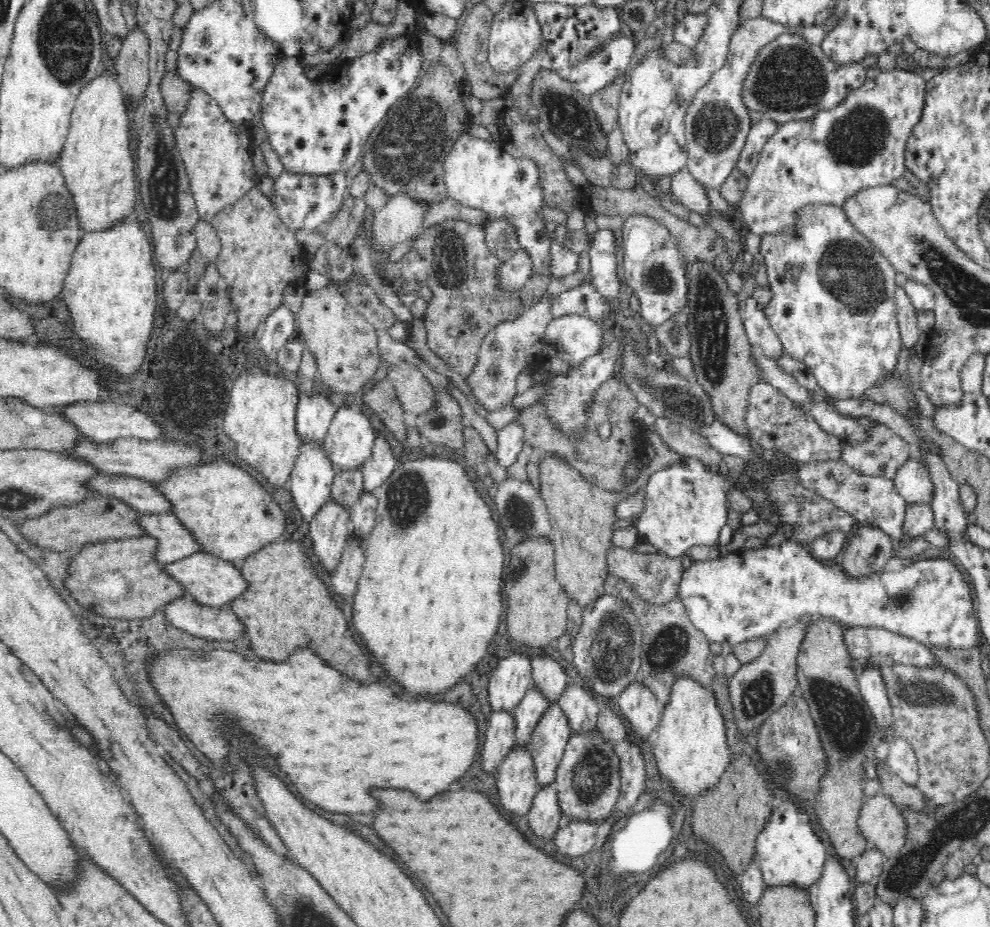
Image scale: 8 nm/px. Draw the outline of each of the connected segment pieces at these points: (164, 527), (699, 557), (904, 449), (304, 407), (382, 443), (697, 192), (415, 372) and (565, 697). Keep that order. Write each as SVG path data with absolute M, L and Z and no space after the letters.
M169 513L142 514L132 520L132 523L136 523L136 527L140 527L144 534L156 539L152 559L156 559L161 565L170 564L174 560L190 556L192 552L200 551L192 535L188 535L188 531Z
M718 541L714 544L692 544L680 556L668 556L667 553L659 552L657 549L644 552L642 548L634 545L633 548L626 550L610 542L605 556L605 566L608 573L616 578L622 578L631 590L638 590L638 600L644 600L651 606L666 608L679 596L680 582L685 572L684 562L688 559L690 562L718 559L720 557L718 546L720 546Z
M876 424L871 428L871 435L864 442L842 445L844 445L844 448L841 459L846 463L846 466L862 476L869 477L893 479L898 466L904 464L904 461L913 455L913 447L908 441L900 438L891 429L880 424Z
M326 392L314 394L297 403L296 435L300 444L322 444L337 408Z
M376 435L372 456L360 468L363 492L373 494L375 488L382 486L396 470L398 463L386 437Z
M682 168L670 178L671 194L678 202L681 202L689 210L709 215L711 208L707 189L702 183L698 183L687 168Z
M406 361L395 363L389 369L387 378L393 385L405 412L414 413L417 417L423 415L426 409L435 407L437 389L413 364L408 364Z
M572 683L560 695L557 700L561 712L568 720L569 730L574 735L586 735L588 731L597 727L597 720L602 708L598 707L598 702L593 698L588 689Z

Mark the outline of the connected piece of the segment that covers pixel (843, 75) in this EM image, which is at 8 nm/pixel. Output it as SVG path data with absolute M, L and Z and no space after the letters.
M786 29L756 50L756 58L748 66L741 83L741 98L748 110L761 112L774 123L802 121L816 112L832 109L850 88L864 82L866 69L855 60L840 64L823 51L821 44L807 40L800 32Z

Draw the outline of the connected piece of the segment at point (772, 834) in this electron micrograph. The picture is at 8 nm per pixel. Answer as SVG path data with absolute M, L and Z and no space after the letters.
M791 799L776 802L766 826L755 840L754 862L762 871L766 887L796 887L810 892L818 883L830 856L810 822L810 817Z

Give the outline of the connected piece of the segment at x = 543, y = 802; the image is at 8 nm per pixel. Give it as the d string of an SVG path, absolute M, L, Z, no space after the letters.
M552 785L538 790L528 811L528 830L542 840L552 840L563 825L560 805L556 803L556 789Z

